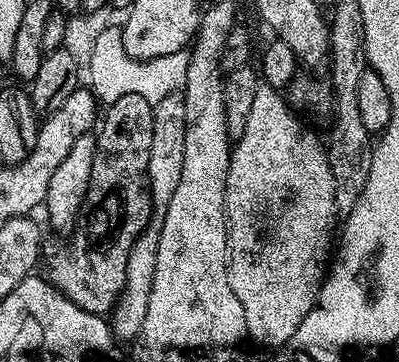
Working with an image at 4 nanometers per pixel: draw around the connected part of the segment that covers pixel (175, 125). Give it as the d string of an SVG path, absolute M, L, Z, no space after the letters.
M177 92L169 93L154 105L152 144L148 157L149 189L153 207L149 224L145 231L137 237L132 251L129 252L128 271L125 272L125 285L128 287L126 299L144 299L146 289L151 289L148 283L152 283L152 279L155 278L156 254L159 251L159 237L164 215L167 214L173 192L180 183L184 167L184 140L187 130L187 112L184 111L184 103L185 96Z

